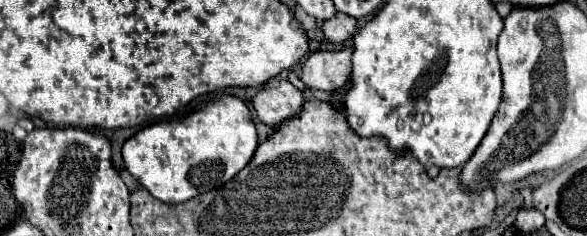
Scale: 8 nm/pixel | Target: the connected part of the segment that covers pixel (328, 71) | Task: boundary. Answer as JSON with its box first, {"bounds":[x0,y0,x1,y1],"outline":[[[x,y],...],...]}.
{"bounds":[303,47,351,91],"outline":[[[351,47],[339,51],[317,51],[303,63],[303,83],[321,91],[345,87],[351,77]]]}

